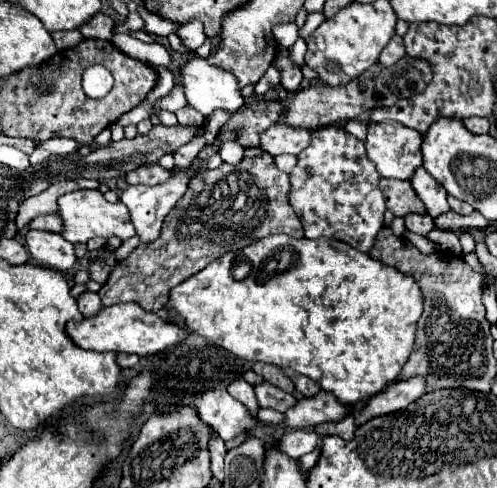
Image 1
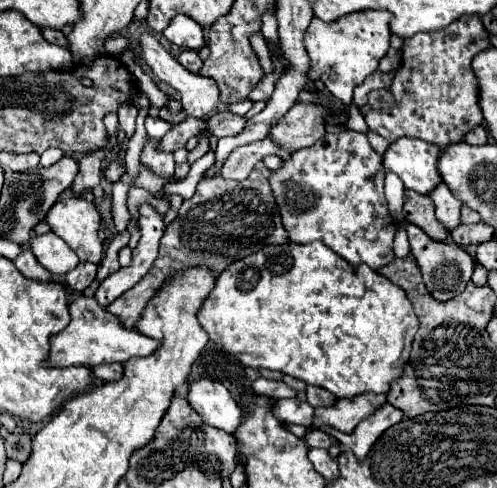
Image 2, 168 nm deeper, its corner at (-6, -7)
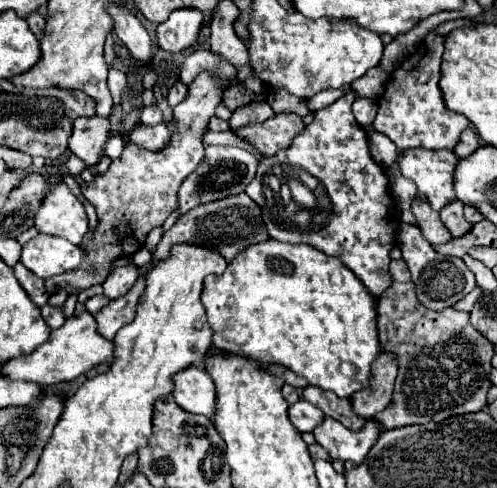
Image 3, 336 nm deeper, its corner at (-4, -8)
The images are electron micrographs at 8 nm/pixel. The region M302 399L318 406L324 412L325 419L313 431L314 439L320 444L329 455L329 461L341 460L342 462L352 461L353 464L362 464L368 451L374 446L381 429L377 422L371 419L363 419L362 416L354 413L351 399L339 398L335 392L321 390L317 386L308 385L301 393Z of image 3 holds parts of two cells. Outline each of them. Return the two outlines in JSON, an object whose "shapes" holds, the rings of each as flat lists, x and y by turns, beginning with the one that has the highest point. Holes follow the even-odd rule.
{"shapes":[[[308,385,301,394,303,400,318,406,325,417,333,418,349,430,358,431,366,424,366,419,354,413,351,399,339,398,335,392,321,390,312,385]],[[327,417,313,431,316,443,324,448,329,461,352,461,353,464,362,464,380,433,379,425,371,419,363,424,362,429,355,431]]]}

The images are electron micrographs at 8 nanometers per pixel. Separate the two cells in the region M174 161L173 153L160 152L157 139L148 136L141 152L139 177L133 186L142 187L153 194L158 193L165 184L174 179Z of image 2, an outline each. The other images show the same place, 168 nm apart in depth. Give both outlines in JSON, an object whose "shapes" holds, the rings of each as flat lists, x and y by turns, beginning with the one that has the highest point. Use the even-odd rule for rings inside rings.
{"shapes":[[[148,136,141,152,141,166,148,168,152,174,171,181,175,177,176,164,174,161,173,153,160,152,157,148,157,139]],[[140,166,139,177,136,178,133,186,142,187,145,190,150,191,150,193,156,194,161,191,161,189,163,189,162,187,167,183,169,183,169,180,154,175,148,168]]]}

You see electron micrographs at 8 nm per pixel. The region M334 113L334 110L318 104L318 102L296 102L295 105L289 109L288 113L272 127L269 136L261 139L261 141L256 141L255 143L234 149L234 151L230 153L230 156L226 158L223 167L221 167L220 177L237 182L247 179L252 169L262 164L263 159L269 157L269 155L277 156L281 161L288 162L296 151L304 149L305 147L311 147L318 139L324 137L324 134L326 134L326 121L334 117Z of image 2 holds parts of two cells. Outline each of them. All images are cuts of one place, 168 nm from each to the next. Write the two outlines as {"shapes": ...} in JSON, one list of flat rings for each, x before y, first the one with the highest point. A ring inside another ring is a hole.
{"shapes":[[[296,102,288,113,272,127,269,136,281,148,294,152,311,147,326,134,326,121,335,111,316,103]],[[270,136,261,141,250,143,243,147,237,147,226,158,221,167,220,177,240,182,247,179,255,166,262,164,263,159,269,155,277,156,283,162,288,162,295,152,281,148]]]}

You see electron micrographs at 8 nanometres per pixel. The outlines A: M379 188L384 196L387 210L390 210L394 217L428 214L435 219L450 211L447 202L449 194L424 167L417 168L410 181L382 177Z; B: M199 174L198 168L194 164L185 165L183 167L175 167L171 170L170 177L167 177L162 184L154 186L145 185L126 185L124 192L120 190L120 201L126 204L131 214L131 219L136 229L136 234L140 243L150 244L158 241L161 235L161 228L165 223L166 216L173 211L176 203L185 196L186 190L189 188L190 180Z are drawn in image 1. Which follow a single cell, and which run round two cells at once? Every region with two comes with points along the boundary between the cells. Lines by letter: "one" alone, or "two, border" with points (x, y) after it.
A: two, border (410, 181), (413, 190), (424, 204), (427, 213)
B: one

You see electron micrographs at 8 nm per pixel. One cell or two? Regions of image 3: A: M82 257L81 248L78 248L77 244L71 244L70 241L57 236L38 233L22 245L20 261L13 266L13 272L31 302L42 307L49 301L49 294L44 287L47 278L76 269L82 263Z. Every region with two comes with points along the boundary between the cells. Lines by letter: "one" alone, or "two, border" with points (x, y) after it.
A: two, border (19, 262), (32, 272), (45, 280)

